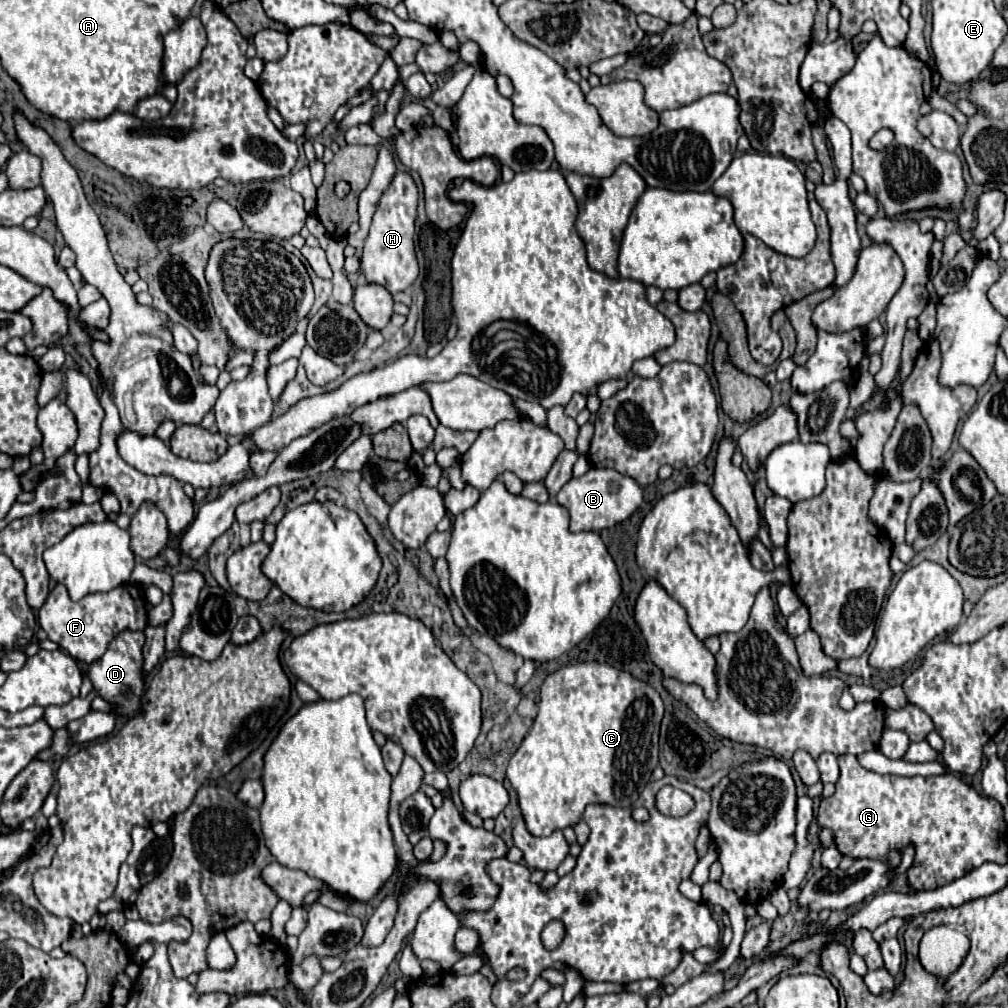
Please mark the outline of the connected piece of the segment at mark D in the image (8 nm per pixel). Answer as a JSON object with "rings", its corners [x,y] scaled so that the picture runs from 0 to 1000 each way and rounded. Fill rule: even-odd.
{"rings":[[[118,628],[118,632],[114,632],[114,636],[110,636],[110,640],[106,642],[104,650],[98,656],[88,660],[88,672],[92,676],[96,689],[116,699],[118,701],[114,705],[116,709],[132,711],[140,703],[140,697],[142,697],[142,674],[140,674],[142,638],[144,638],[142,628]]]}

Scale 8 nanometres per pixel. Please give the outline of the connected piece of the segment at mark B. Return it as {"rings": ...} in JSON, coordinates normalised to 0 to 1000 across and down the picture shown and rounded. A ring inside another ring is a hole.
{"rings":[[[586,463],[578,473],[563,477],[551,495],[566,511],[564,527],[596,527],[620,517],[638,499],[638,483],[628,473],[612,469],[610,465]]]}

